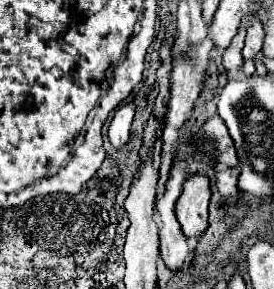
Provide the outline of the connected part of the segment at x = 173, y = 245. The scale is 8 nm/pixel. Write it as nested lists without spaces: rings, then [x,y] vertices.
[[[177,160],[173,164],[169,180],[165,184],[165,194],[161,196],[161,200],[157,200],[157,212],[159,212],[159,220],[161,220],[159,252],[169,270],[179,270],[189,256],[187,238],[181,232],[181,226],[177,224],[177,214],[175,214],[175,204],[181,196],[181,188],[187,180],[187,174],[189,174],[189,162]]]

